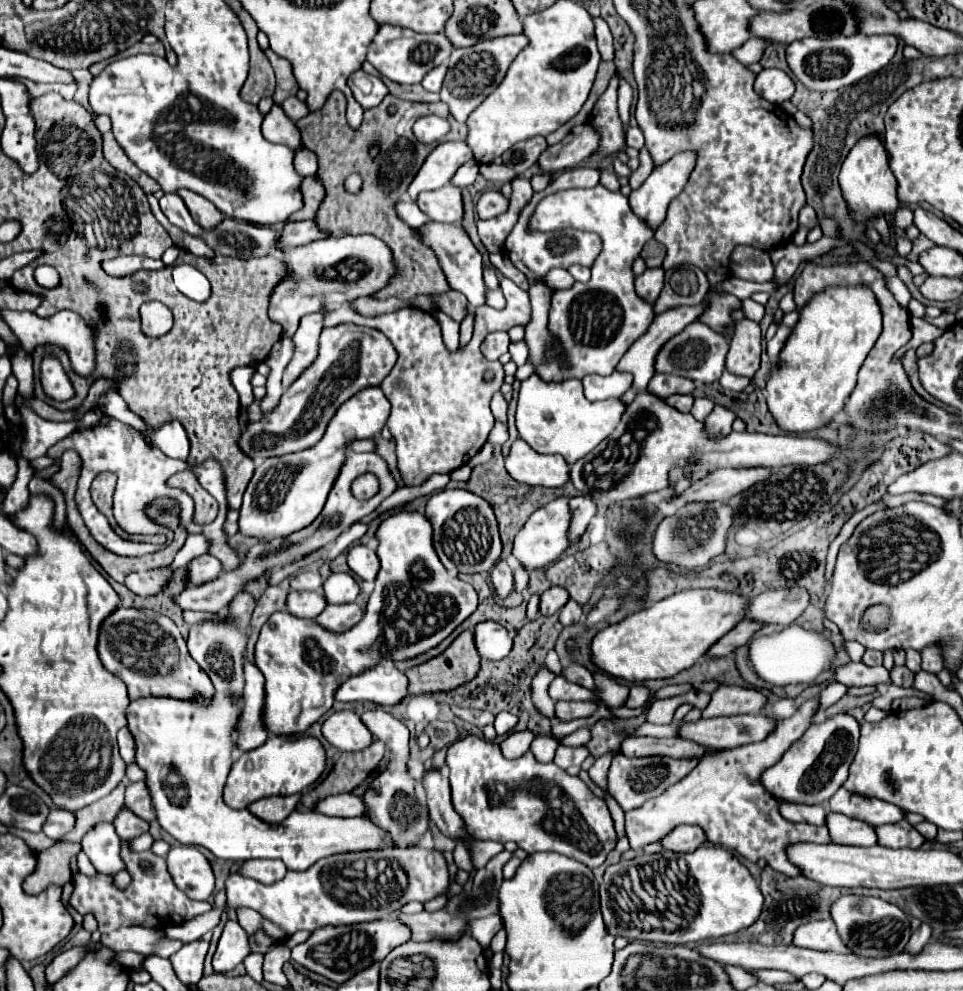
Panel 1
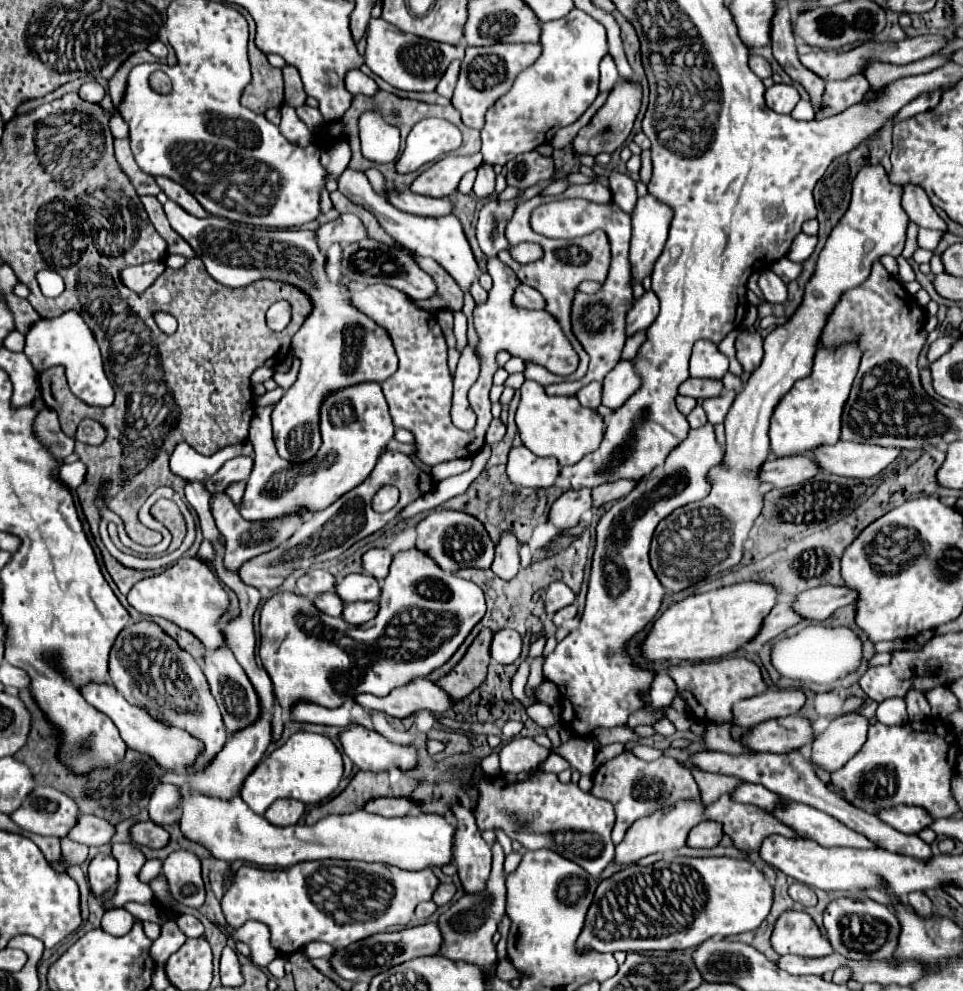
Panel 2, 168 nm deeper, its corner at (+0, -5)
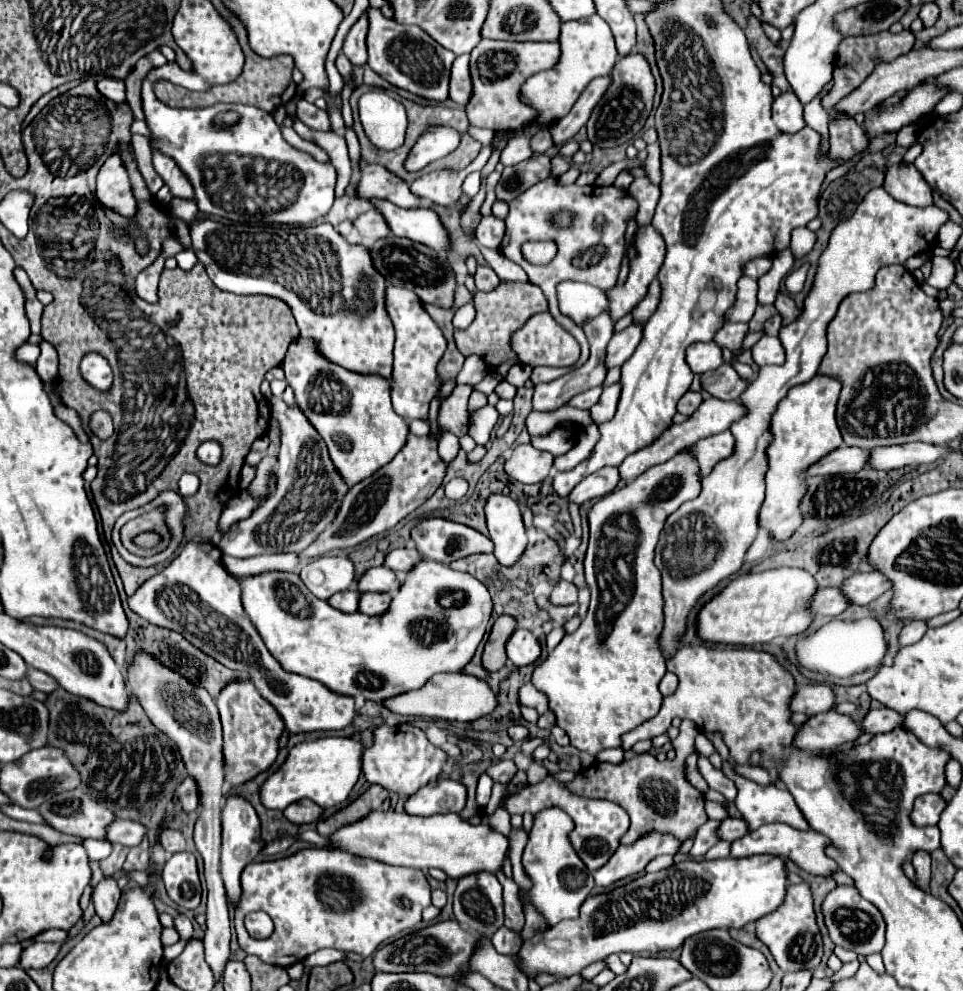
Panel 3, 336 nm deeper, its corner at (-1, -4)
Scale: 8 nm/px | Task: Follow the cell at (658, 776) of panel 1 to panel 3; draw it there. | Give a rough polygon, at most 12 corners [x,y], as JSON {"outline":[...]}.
{"outline":[[687,755],[593,763],[565,787],[621,805],[631,827],[687,841],[707,821]]}

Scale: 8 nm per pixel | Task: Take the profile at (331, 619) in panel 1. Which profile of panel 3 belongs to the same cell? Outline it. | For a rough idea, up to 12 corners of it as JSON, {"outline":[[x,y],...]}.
{"outline":[[363,593],[359,611],[367,615],[385,613],[389,593]]}

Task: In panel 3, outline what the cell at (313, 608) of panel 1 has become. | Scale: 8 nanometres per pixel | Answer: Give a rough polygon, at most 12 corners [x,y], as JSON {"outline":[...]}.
{"outline":[[353,589],[335,593],[329,605],[343,613],[359,609],[359,593]]}

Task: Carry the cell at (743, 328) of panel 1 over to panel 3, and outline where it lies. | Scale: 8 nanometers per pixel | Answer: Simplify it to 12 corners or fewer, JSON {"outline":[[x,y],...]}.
{"outline":[[763,335],[751,349],[759,367],[783,365],[779,337]]}

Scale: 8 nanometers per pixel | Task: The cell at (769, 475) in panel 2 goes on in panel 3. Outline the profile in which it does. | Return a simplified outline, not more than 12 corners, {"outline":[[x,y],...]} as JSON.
{"outline":[[839,447],[815,465],[811,475],[855,473],[867,467],[869,451]]}

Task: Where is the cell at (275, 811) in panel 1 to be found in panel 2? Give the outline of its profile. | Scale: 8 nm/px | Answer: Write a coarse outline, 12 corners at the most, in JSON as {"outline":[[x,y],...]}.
{"outline":[[278,800],[264,818],[274,826],[300,822],[306,806]]}

